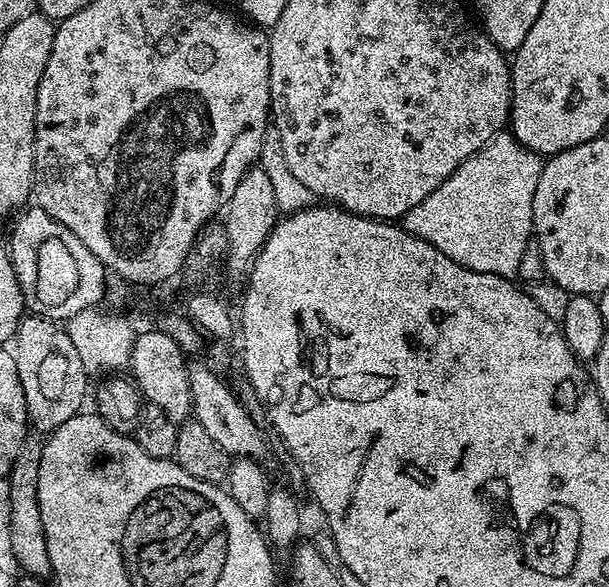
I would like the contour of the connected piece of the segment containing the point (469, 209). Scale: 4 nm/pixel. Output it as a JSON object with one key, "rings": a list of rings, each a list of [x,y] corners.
{"rings":[[[500,132],[482,150],[468,156],[432,196],[424,196],[400,219],[400,225],[472,272],[517,279],[526,249],[532,246],[532,196],[536,196],[543,161],[543,155],[525,150],[513,134]]]}

